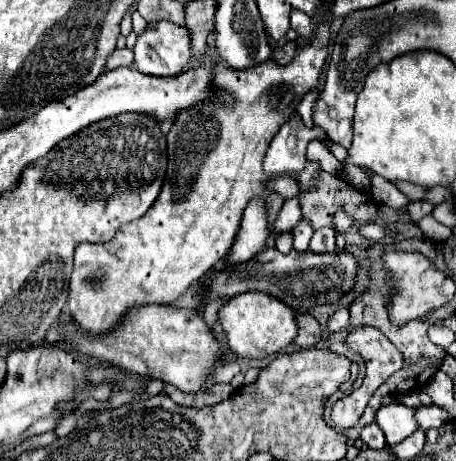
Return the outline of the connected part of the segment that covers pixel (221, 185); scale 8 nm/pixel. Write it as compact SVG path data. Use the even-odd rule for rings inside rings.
M319 24L311 42L299 46L293 60L281 66L275 58L269 58L257 66L235 70L223 62L213 66L213 86L217 92L231 92L233 104L199 104L189 110L181 110L167 134L167 154L169 154L169 172L165 176L163 188L159 198L153 202L149 212L135 222L127 222L119 228L117 236L111 242L103 244L89 244L81 242L75 248L75 266L71 274L69 286L69 304L67 310L89 334L103 334L117 326L123 312L133 304L169 304L177 300L189 286L199 282L219 260L225 260L229 254L237 232L241 228L241 218L245 206L253 198L265 200L267 204L267 220L269 228L273 230L279 210L283 208L283 198L267 188L267 176L263 170L265 152L279 132L279 128L291 120L291 114L297 108L297 102L311 90L319 86L319 76L327 58L327 44L329 44L329 24ZM285 92L293 92L293 100L287 108L279 110L279 102L283 100Z

